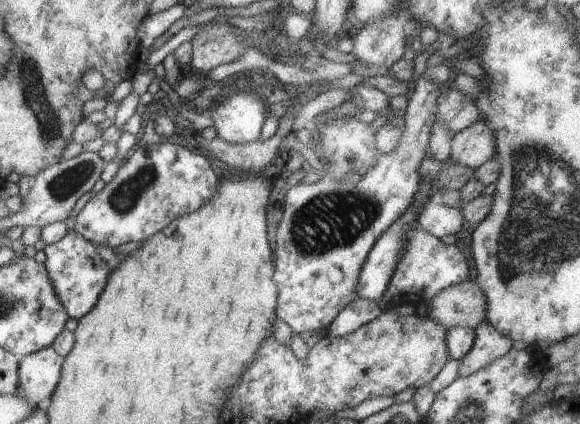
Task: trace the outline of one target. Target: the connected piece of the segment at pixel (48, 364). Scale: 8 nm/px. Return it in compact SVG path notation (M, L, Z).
M45 347L20 358L17 395L29 404L44 405L54 394L60 379L64 358L53 347Z

